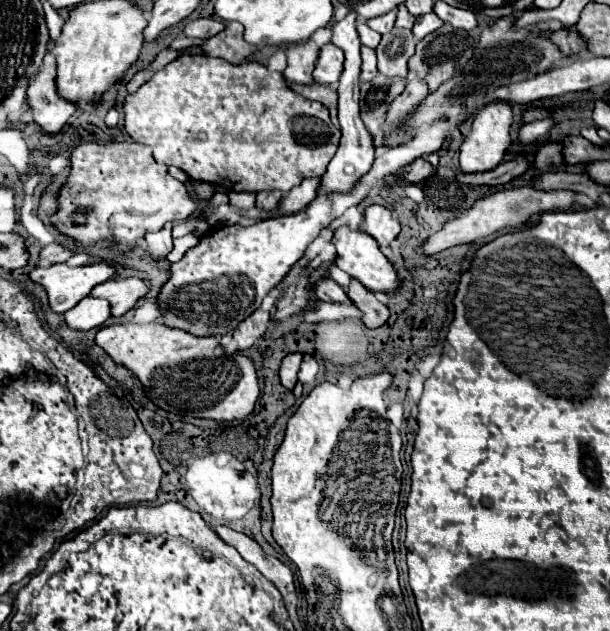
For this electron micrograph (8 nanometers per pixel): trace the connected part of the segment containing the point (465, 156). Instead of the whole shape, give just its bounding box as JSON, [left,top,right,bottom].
[460,101,512,173]

